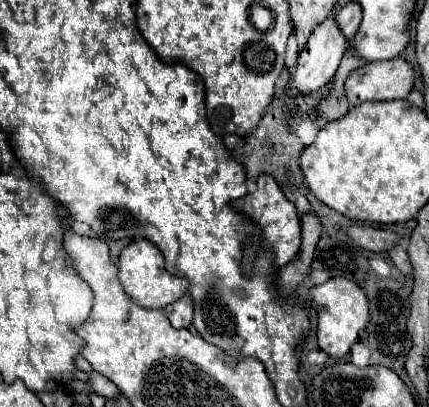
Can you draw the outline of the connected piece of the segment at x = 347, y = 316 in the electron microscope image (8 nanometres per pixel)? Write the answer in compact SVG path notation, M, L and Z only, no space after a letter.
M330 278L328 282L314 286L310 290L310 298L316 306L316 316L318 316L318 328L316 328L318 348L334 360L344 358L350 352L350 346L358 340L358 332L368 322L366 294L348 278Z

